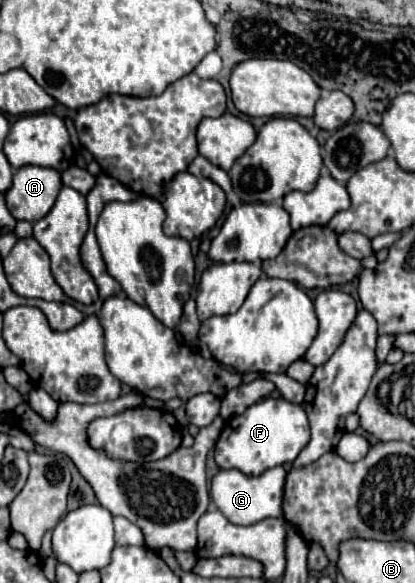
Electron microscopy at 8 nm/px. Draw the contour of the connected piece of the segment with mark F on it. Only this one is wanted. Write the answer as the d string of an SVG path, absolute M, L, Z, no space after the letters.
M266 397L250 405L242 415L228 419L214 447L218 469L238 469L244 475L260 475L276 465L290 465L310 441L310 425L300 405Z

